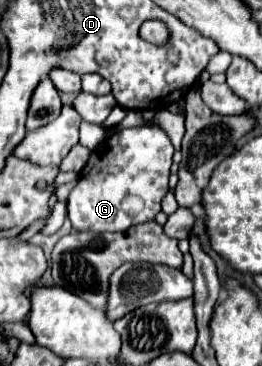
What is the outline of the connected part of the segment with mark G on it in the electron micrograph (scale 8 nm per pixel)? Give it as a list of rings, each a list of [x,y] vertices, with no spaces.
[[[159,125],[113,131],[95,151],[91,151],[87,165],[79,173],[79,183],[69,195],[67,211],[73,223],[73,229],[93,231],[93,233],[127,231],[131,225],[155,219],[155,215],[161,211],[161,199],[169,191],[169,171],[173,163],[173,153],[175,153],[175,147]]]

